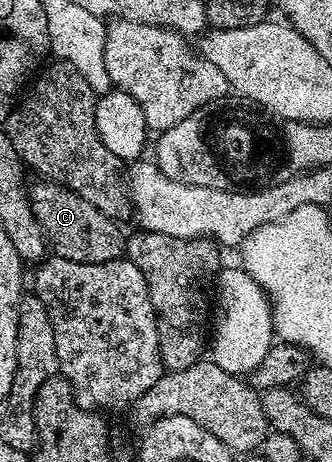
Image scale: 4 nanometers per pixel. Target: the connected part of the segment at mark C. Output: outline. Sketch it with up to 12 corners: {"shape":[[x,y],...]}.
{"shape":[[63,185],[29,189],[54,256],[109,263],[120,222]]}

